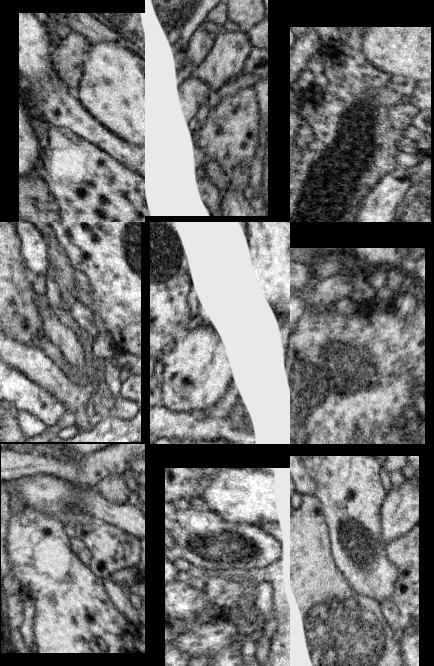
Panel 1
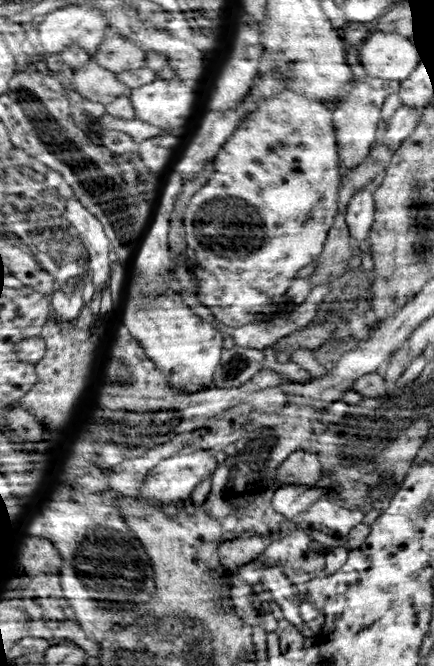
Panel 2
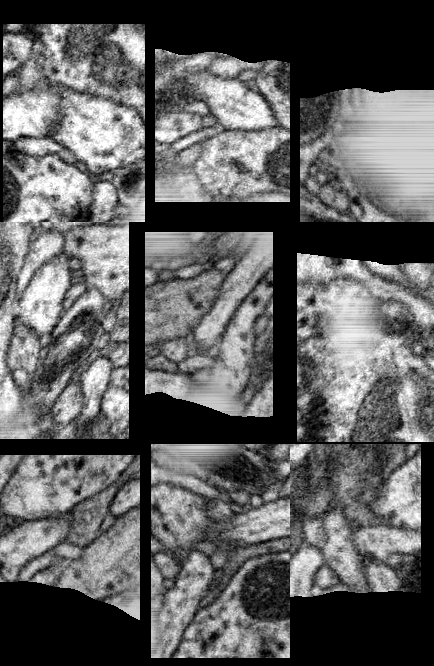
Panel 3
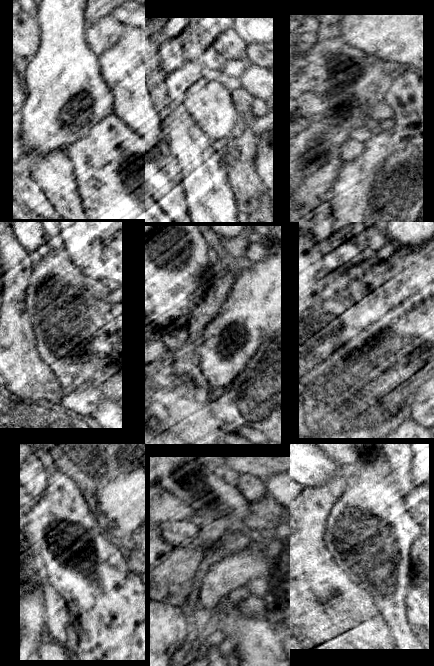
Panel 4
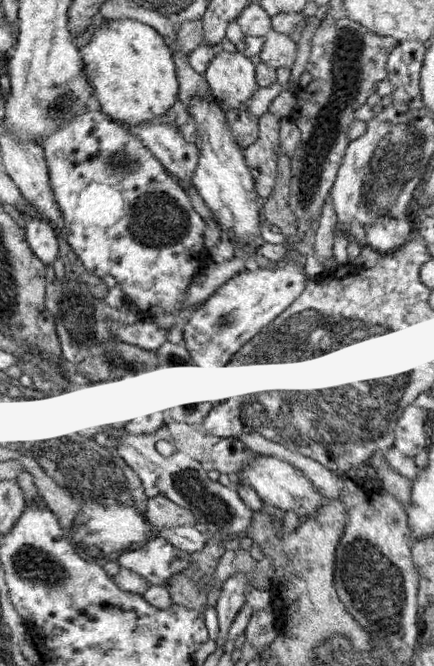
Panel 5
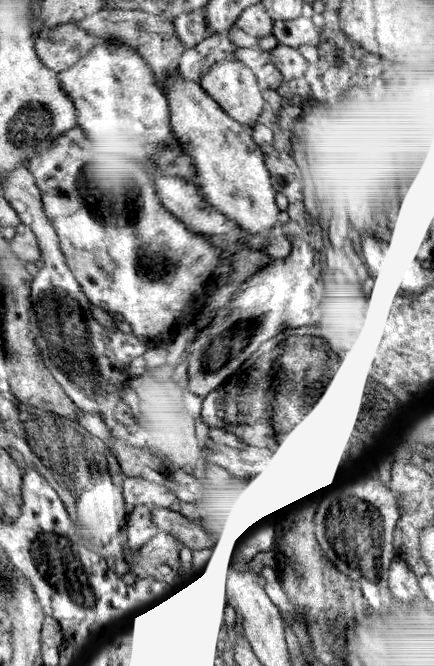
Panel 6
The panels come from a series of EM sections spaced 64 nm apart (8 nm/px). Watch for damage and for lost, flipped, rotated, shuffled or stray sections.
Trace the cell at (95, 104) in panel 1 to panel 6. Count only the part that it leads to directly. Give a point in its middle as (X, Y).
(119, 107)

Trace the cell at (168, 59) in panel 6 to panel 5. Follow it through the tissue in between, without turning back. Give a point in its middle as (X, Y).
(190, 84)

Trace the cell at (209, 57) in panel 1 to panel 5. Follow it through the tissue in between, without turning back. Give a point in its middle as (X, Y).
(231, 78)

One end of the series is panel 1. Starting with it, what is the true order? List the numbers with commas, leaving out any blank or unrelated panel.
1, 3, 2, 5, 4, 6

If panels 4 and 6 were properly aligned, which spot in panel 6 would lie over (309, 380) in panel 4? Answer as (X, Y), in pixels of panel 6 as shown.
(284, 399)

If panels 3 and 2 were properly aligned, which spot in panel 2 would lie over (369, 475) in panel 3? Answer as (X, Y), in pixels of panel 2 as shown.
(390, 474)

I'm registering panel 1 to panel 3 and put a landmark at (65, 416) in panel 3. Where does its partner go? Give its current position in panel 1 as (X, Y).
(107, 485)

